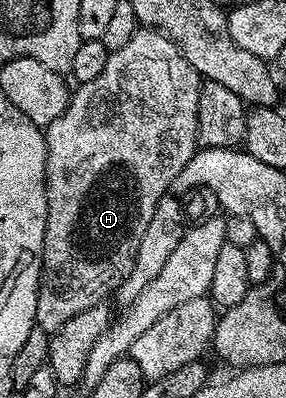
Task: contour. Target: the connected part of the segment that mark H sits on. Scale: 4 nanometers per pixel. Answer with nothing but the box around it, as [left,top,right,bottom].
[36,28,204,334]

